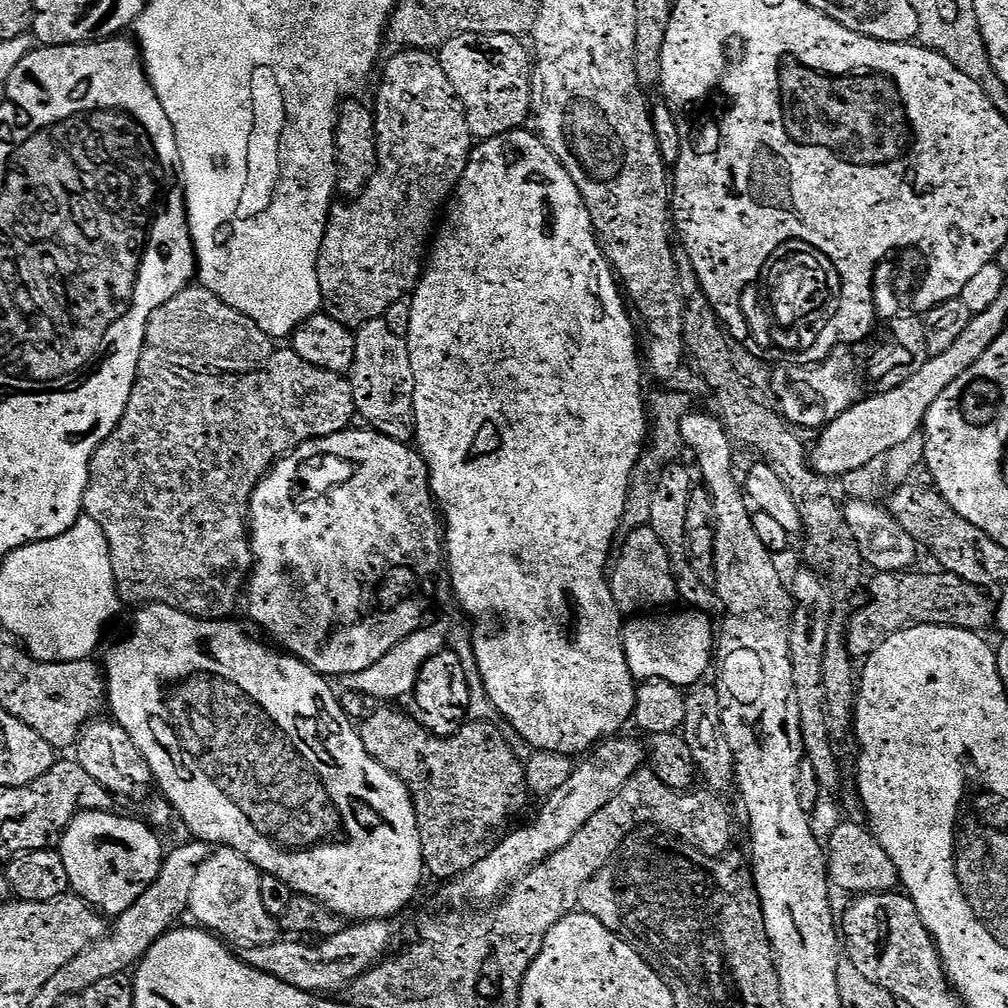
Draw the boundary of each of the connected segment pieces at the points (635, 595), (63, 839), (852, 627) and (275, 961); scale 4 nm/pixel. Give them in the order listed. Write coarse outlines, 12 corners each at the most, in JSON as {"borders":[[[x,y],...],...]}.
{"borders":[[[636,528],[610,583],[621,613],[677,599],[666,546]],[[80,812],[58,851],[71,891],[120,917],[166,848],[140,820]],[[877,572],[848,621],[848,652],[871,656],[915,624],[981,634],[985,589],[953,572]],[[388,920],[318,945],[247,949],[246,962],[313,994],[336,994],[389,955]]]}

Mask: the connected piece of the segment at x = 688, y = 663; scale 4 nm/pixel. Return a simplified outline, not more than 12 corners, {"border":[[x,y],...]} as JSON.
{"border":[[695,610],[623,625],[636,682],[699,685],[714,620]]}

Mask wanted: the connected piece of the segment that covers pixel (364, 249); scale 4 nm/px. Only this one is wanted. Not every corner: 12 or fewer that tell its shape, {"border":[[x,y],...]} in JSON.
{"border":[[439,59],[376,92],[374,178],[328,213],[318,286],[357,329],[415,292],[474,137]]}

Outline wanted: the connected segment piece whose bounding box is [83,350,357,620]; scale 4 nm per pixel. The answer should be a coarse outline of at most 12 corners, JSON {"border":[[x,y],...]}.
{"border":[[341,373],[137,375],[88,467],[125,605],[227,620]]}

